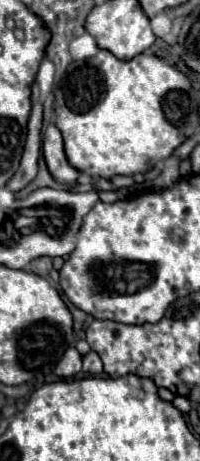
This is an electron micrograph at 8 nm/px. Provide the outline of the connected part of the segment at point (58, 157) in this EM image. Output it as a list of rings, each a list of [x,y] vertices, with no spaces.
[[[48,125],[46,133],[44,133],[42,151],[44,151],[46,165],[48,165],[50,173],[56,177],[56,181],[74,185],[76,179],[80,177],[80,171],[74,169],[74,167],[68,163],[68,159],[66,159],[66,155],[64,155],[62,135],[60,135],[60,131],[58,131],[56,125]]]

